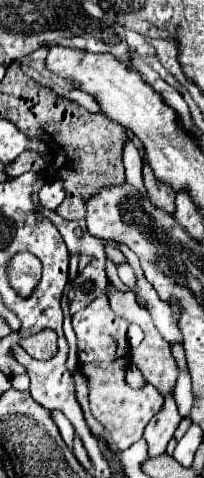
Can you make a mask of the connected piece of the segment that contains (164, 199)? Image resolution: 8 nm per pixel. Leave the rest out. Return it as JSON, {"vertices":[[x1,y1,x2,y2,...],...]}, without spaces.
{"vertices":[[147,163,143,165,143,181,145,181,145,189,151,195,151,203,155,207,163,209,165,213,173,215,175,213,175,193,167,185,161,185,161,183,155,181,155,177,153,177,153,173,151,173]]}

